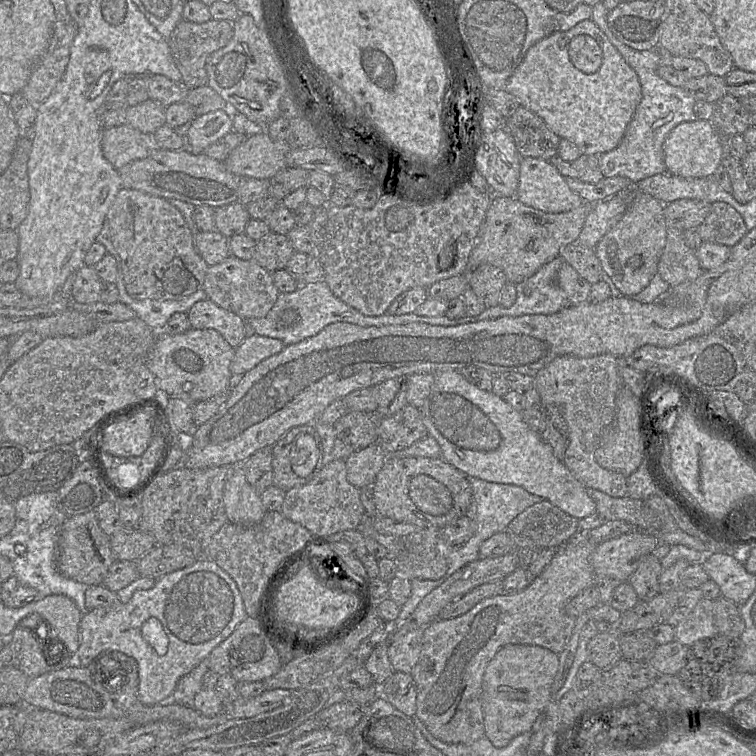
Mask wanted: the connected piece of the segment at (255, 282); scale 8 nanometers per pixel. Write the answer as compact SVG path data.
M233 255L208 267L202 289L208 299L244 320L265 317L280 293L274 284L271 272L253 260L242 260Z

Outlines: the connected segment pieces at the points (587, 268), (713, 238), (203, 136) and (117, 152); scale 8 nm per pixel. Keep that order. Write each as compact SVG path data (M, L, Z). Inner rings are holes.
M576 242L565 246L559 256L591 285L601 281L603 269L595 249L584 247Z
M713 202L697 231L704 242L735 246L748 232L742 216L725 202Z
M215 110L192 120L186 135L186 147L193 153L203 153L211 144L232 131L233 113L227 110Z
M127 124L104 129L101 147L104 157L116 169L159 149L154 134L143 133Z

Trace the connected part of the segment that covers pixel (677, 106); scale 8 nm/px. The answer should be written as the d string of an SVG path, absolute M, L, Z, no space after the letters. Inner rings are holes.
M599 2L592 6L591 20L606 35L611 44L623 56L627 64L638 75L642 98L634 115L628 124L625 134L618 146L599 155L599 165L606 178L622 176L627 178L632 186L645 178L656 174L667 173L664 162L663 143L670 131L682 122L692 122L697 119L693 108L696 99L681 87L673 86L657 74L658 67L669 57L662 57L659 51L635 50L619 41L610 30L607 23L608 10Z

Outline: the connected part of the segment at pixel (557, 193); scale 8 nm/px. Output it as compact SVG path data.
M533 157L521 158L519 183L515 198L526 206L546 213L568 212L585 203L577 193L570 189L565 177L549 160Z

